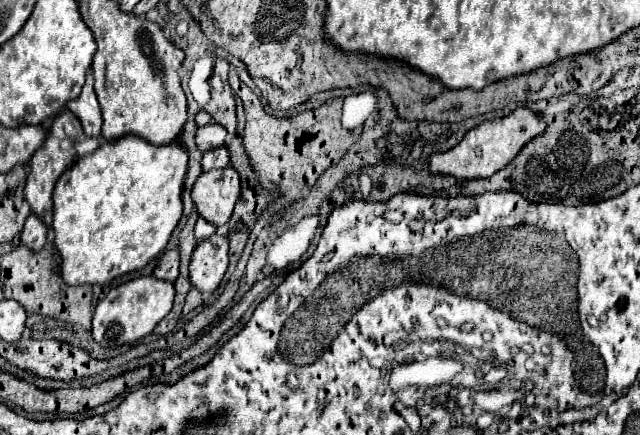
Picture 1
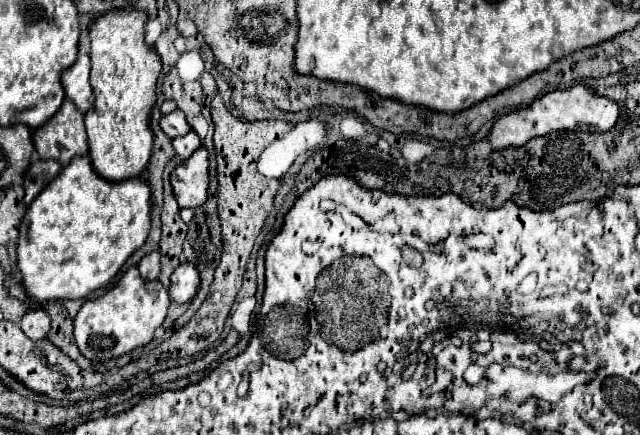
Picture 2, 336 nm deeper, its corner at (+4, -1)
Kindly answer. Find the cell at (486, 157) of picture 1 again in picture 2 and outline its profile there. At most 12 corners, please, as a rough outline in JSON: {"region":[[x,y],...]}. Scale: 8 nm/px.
{"region":[[584,86],[554,90],[490,130],[492,150],[556,130],[608,132],[618,106]]}

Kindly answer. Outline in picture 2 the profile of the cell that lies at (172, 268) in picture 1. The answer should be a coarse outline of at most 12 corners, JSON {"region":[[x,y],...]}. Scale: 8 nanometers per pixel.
{"region":[[160,252],[146,254],[138,270],[144,280],[158,280]]}

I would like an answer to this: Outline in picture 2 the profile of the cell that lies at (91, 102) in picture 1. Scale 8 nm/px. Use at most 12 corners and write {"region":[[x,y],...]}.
{"region":[[82,46],[78,60],[62,72],[66,98],[82,114],[94,106],[88,82],[90,58]]}

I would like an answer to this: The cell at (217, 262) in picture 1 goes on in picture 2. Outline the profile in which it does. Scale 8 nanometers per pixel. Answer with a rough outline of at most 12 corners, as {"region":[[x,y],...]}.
{"region":[[192,262],[172,274],[170,298],[190,302],[200,290],[200,274]]}

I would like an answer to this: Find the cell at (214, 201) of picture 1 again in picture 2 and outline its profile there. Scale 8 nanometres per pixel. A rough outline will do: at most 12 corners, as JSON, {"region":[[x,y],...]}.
{"region":[[196,150],[170,176],[180,208],[208,200],[208,150]]}

